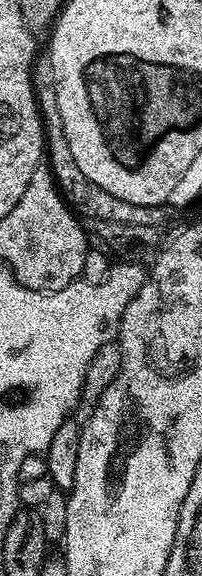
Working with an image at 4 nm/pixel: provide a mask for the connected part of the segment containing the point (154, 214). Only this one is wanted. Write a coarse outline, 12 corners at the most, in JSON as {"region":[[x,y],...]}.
{"region":[[50,54],[31,66],[45,159],[64,203],[84,220],[156,229],[170,206],[129,205],[73,161]]}

